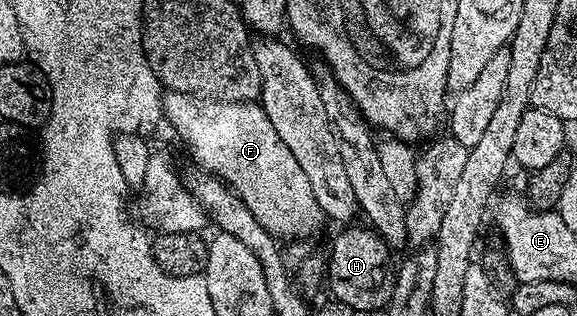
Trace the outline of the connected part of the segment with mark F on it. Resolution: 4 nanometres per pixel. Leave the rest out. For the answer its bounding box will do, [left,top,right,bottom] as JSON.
[163,91,325,242]

